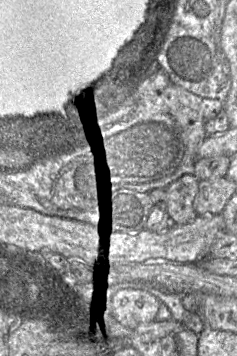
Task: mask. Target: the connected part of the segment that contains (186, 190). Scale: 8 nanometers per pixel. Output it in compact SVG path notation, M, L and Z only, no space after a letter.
M187 174L166 188L167 212L172 225L187 224L198 216L195 211L195 198L199 182L193 174Z

